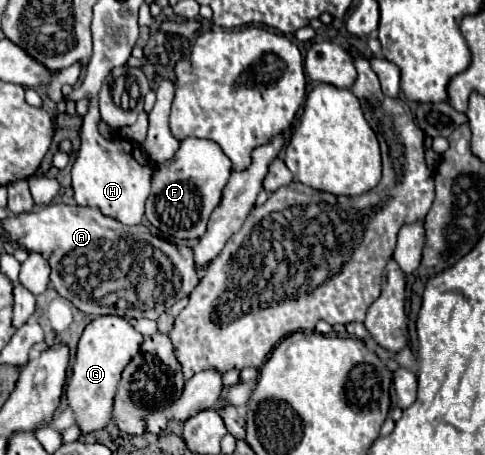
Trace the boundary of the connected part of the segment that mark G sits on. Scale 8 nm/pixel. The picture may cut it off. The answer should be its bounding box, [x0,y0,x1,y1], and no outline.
[66,315,142,435]

